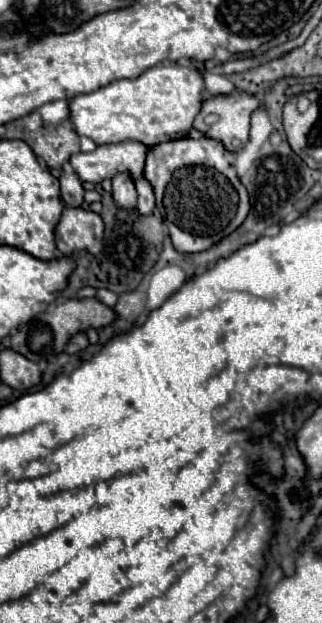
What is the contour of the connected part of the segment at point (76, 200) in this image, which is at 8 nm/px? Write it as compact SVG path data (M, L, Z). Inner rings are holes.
M61 172L59 186L61 186L61 202L65 206L81 206L83 204L85 190L81 186L81 180L73 172Z

